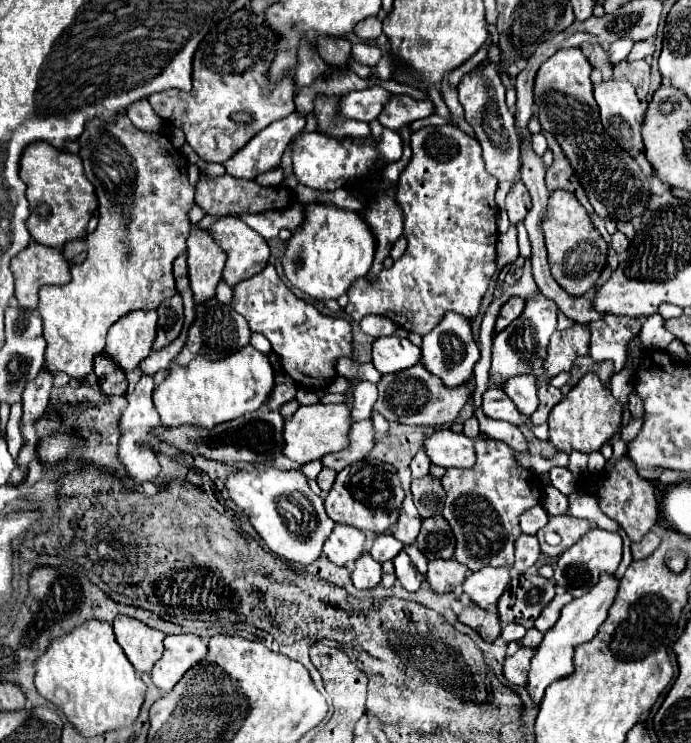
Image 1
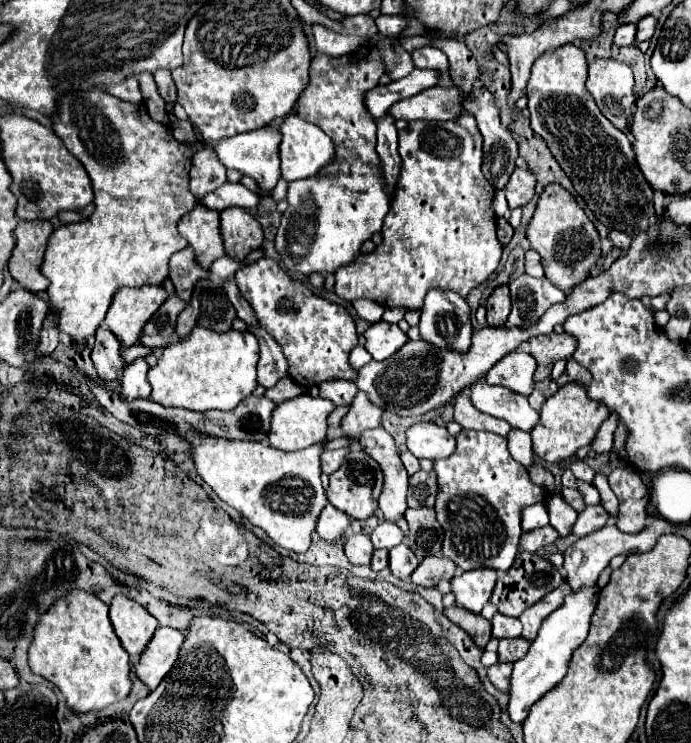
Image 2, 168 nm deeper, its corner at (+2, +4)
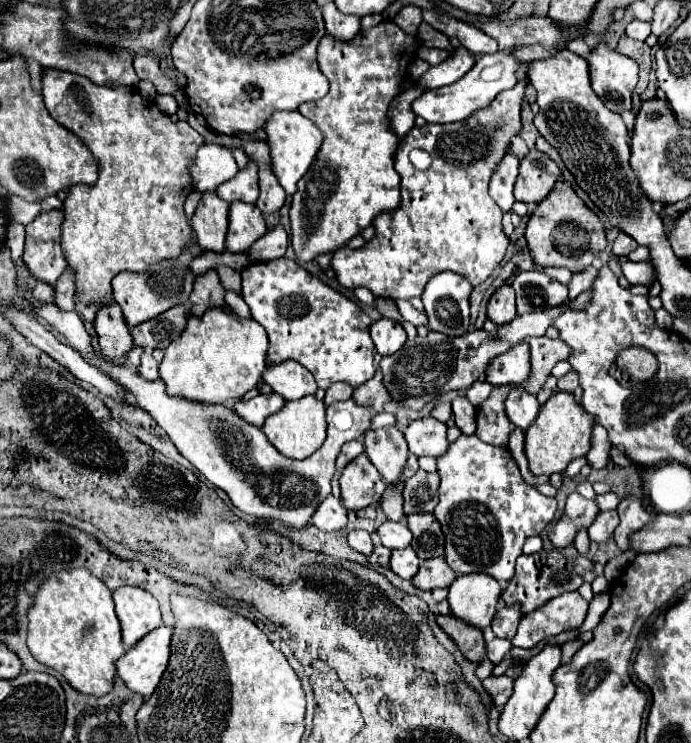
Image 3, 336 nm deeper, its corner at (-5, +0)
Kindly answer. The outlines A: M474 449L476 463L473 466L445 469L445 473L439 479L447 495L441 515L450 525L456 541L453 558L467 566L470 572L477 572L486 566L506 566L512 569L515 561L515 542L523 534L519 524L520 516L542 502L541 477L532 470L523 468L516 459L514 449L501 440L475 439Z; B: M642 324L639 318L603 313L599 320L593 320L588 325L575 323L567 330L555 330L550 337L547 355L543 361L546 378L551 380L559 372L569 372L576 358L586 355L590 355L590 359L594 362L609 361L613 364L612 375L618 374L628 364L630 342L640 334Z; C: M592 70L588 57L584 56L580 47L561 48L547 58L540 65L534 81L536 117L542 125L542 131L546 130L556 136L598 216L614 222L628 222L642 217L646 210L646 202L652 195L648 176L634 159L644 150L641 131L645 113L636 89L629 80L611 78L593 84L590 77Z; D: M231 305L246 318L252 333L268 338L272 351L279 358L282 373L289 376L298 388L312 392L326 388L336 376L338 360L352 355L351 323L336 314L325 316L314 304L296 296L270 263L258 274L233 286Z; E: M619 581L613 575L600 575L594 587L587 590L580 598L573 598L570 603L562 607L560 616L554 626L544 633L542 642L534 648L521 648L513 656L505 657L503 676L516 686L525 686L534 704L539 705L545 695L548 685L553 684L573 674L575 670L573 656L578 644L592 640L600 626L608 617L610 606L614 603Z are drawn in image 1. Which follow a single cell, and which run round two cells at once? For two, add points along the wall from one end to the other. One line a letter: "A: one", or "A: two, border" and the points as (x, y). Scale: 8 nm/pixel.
A: one
B: two, border (587, 325), (589, 329), (588, 354)
C: two, border (593, 84), (592, 94), (598, 106), (602, 127), (633, 158)
D: one
E: two, border (535, 649), (529, 662), (525, 685)

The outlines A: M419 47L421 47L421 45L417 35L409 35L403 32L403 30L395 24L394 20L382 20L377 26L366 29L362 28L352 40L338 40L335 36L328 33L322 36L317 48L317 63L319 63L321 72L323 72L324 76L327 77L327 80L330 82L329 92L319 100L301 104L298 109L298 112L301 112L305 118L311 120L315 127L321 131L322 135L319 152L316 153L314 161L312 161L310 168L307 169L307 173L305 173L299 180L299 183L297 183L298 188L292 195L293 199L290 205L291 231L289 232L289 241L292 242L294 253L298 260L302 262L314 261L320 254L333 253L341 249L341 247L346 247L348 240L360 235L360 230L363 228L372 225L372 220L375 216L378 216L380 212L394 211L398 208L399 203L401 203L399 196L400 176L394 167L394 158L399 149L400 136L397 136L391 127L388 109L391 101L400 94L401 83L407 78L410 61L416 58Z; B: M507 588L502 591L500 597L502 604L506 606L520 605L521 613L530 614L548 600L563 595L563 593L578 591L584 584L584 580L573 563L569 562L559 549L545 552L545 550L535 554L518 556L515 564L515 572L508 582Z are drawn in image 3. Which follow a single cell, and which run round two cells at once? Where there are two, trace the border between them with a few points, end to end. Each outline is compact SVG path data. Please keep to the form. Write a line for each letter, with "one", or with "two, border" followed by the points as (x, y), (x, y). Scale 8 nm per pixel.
A: one
B: one

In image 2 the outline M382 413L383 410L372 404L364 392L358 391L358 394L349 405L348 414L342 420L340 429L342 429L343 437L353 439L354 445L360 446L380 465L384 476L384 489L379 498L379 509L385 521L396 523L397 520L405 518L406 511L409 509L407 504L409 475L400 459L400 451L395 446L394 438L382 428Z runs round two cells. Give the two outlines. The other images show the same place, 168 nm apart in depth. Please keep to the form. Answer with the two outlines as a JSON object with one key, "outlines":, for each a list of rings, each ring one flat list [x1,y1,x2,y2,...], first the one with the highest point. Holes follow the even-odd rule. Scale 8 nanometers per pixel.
{"outlines":[[[358,391,340,426,343,437,353,439,354,445,358,445,360,437,365,431,381,425,382,413,383,410,372,404,364,392]],[[382,428,365,431,360,437,358,446,372,456,380,465,384,476,384,489,379,498,379,509,385,521,396,523,405,518,409,506,407,494,409,475,400,459,395,440]]]}

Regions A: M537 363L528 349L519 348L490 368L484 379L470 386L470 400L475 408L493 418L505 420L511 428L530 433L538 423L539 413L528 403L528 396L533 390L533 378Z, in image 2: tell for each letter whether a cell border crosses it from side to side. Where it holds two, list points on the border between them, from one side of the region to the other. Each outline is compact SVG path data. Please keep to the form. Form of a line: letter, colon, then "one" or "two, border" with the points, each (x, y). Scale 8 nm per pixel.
A: two, border (482, 379), (489, 384), (503, 386), (527, 397)

